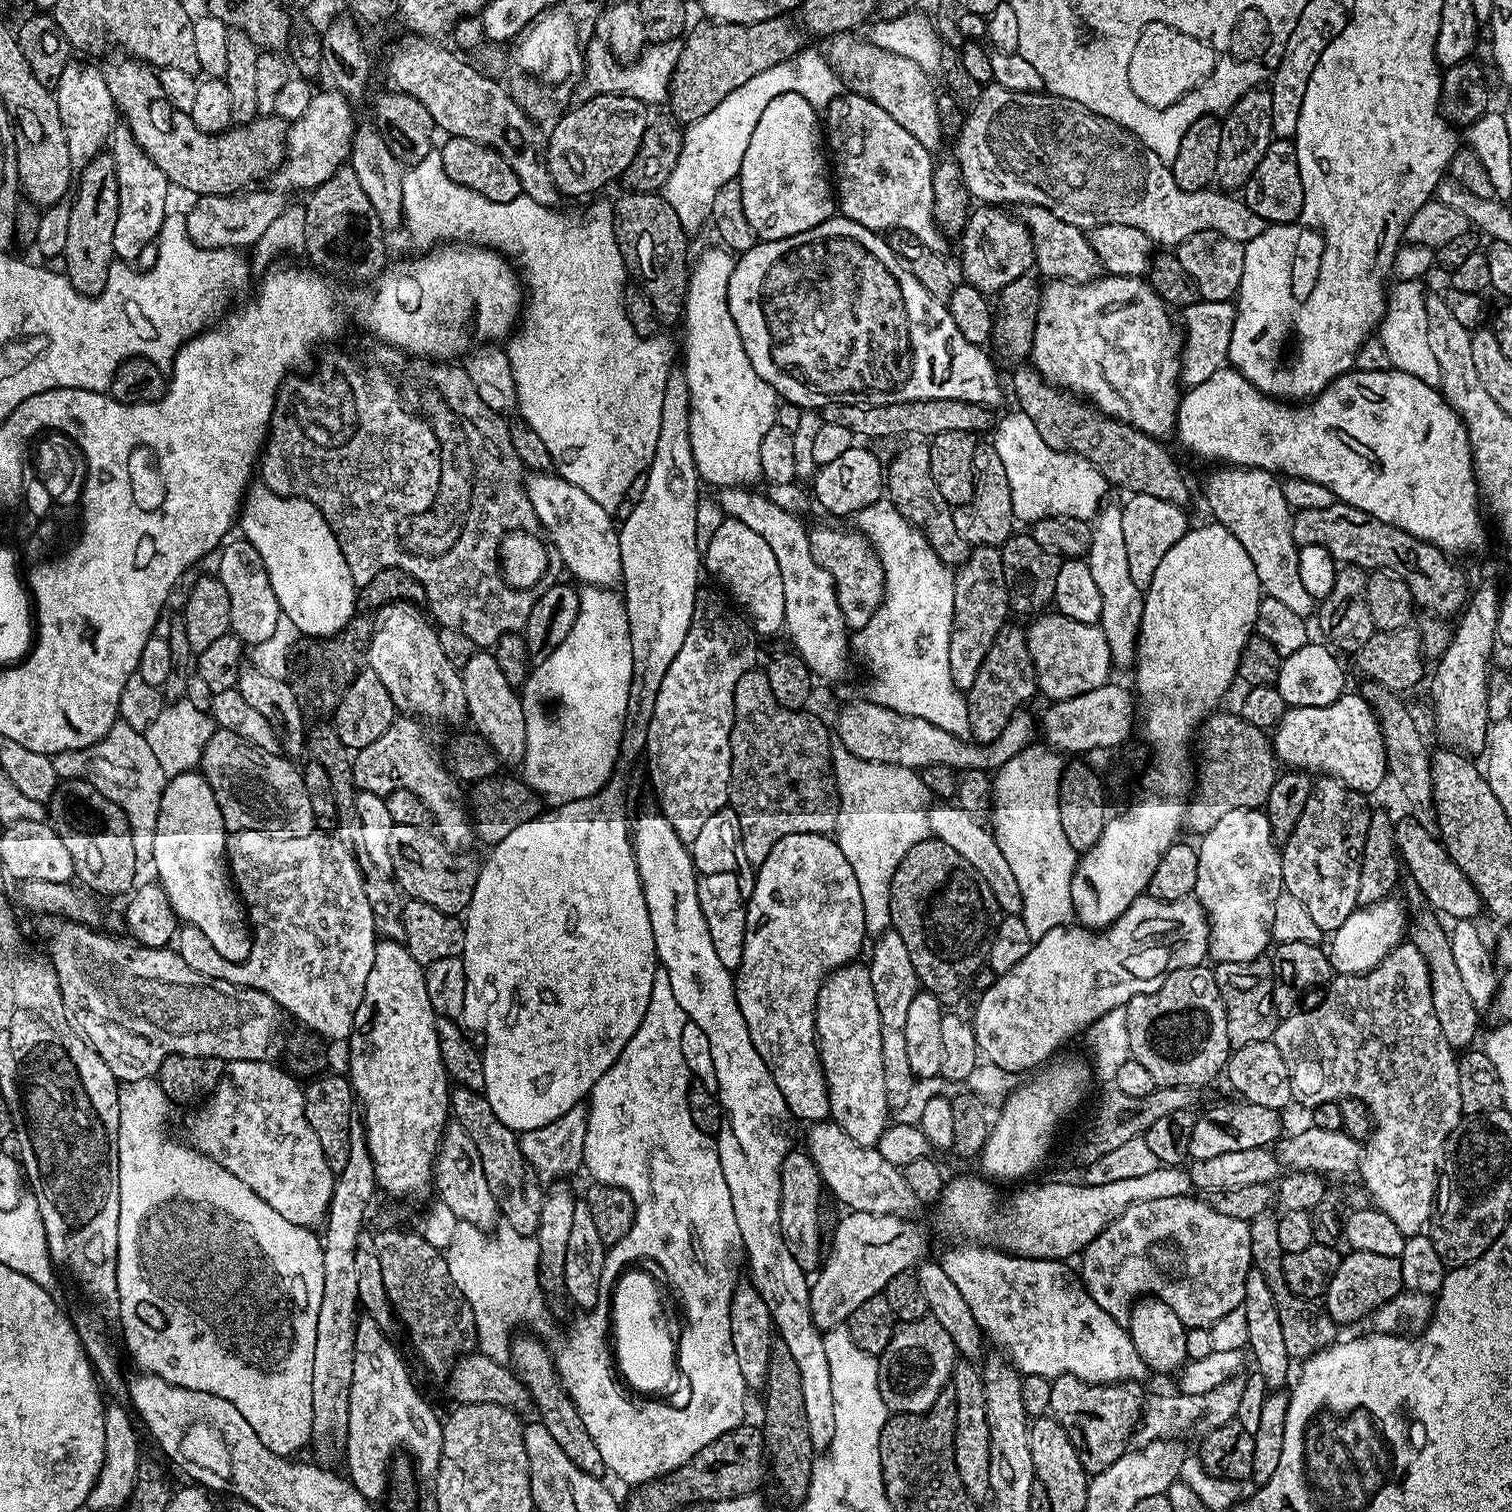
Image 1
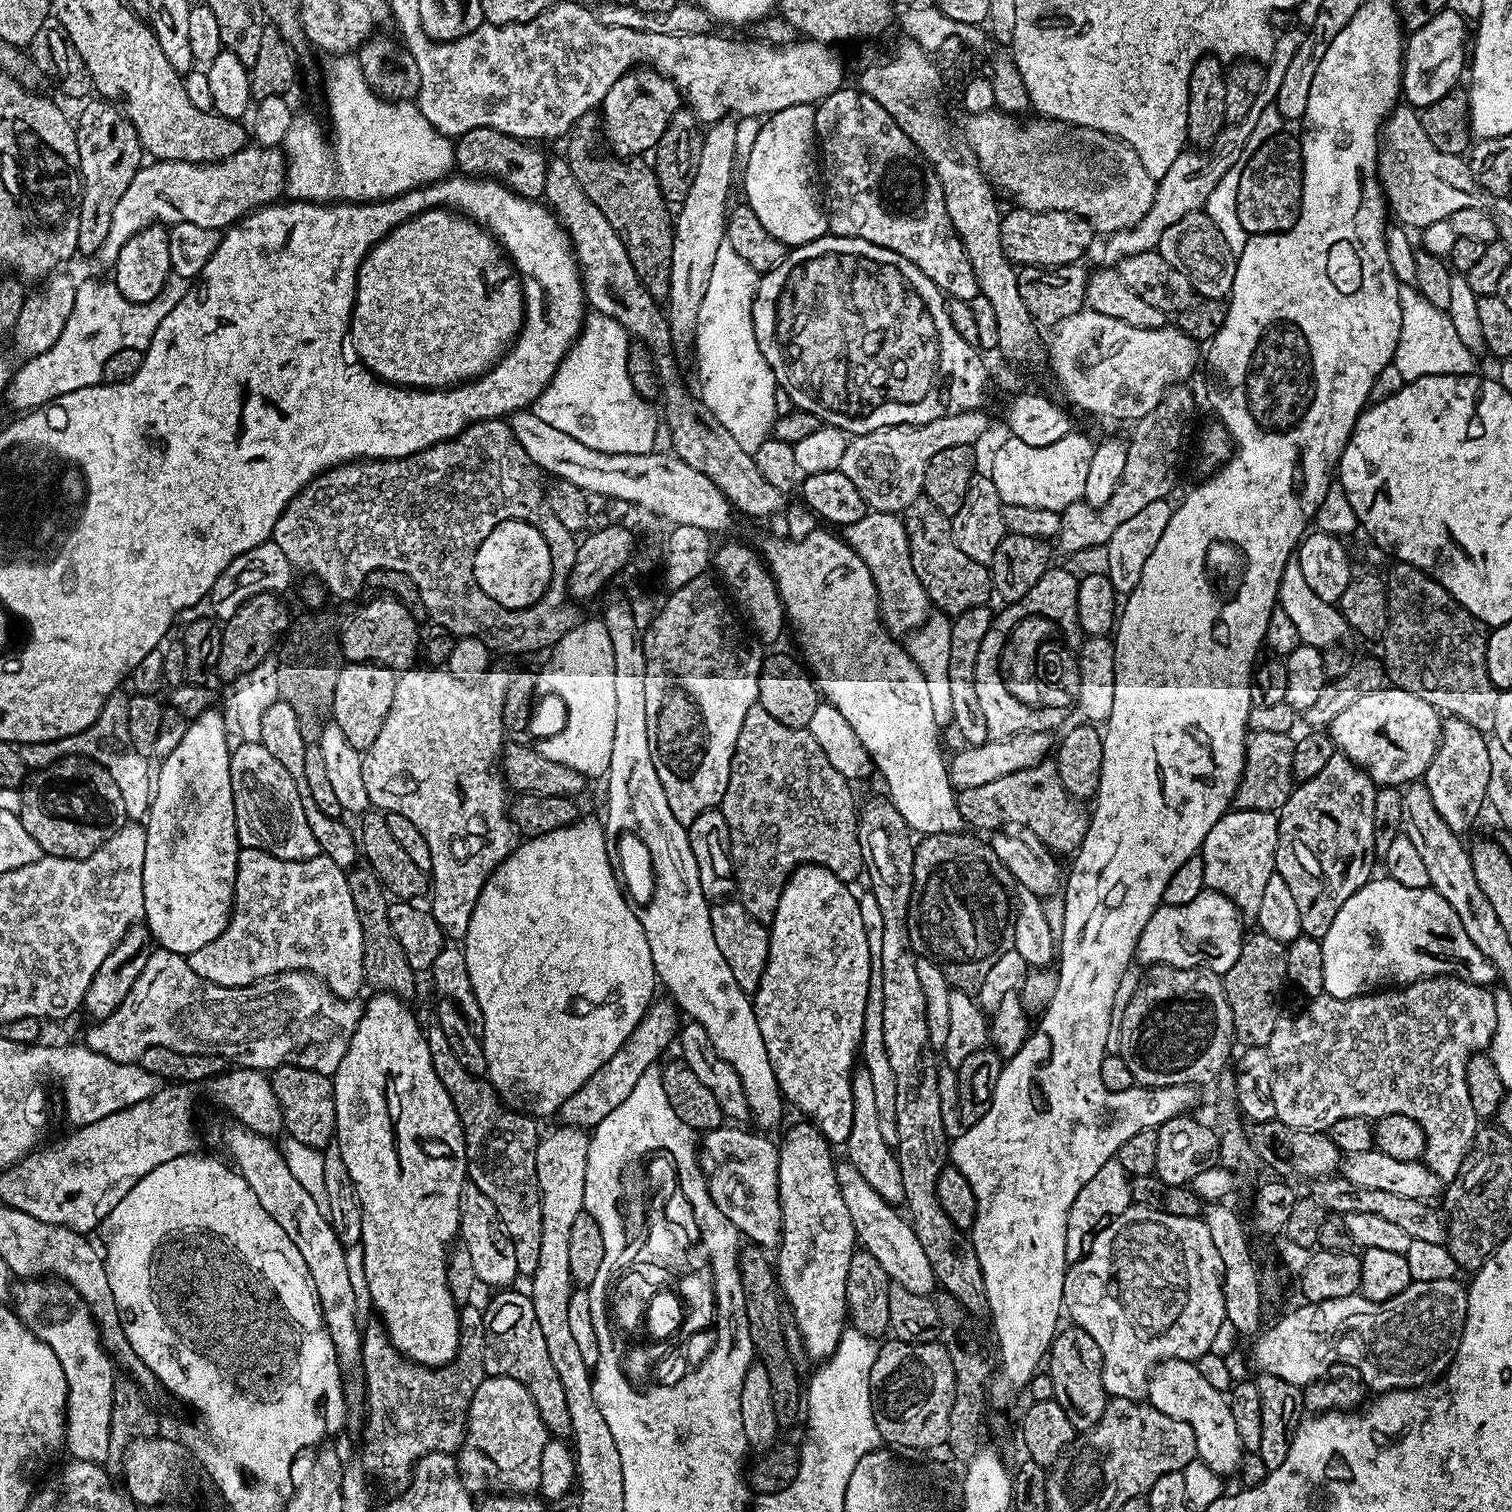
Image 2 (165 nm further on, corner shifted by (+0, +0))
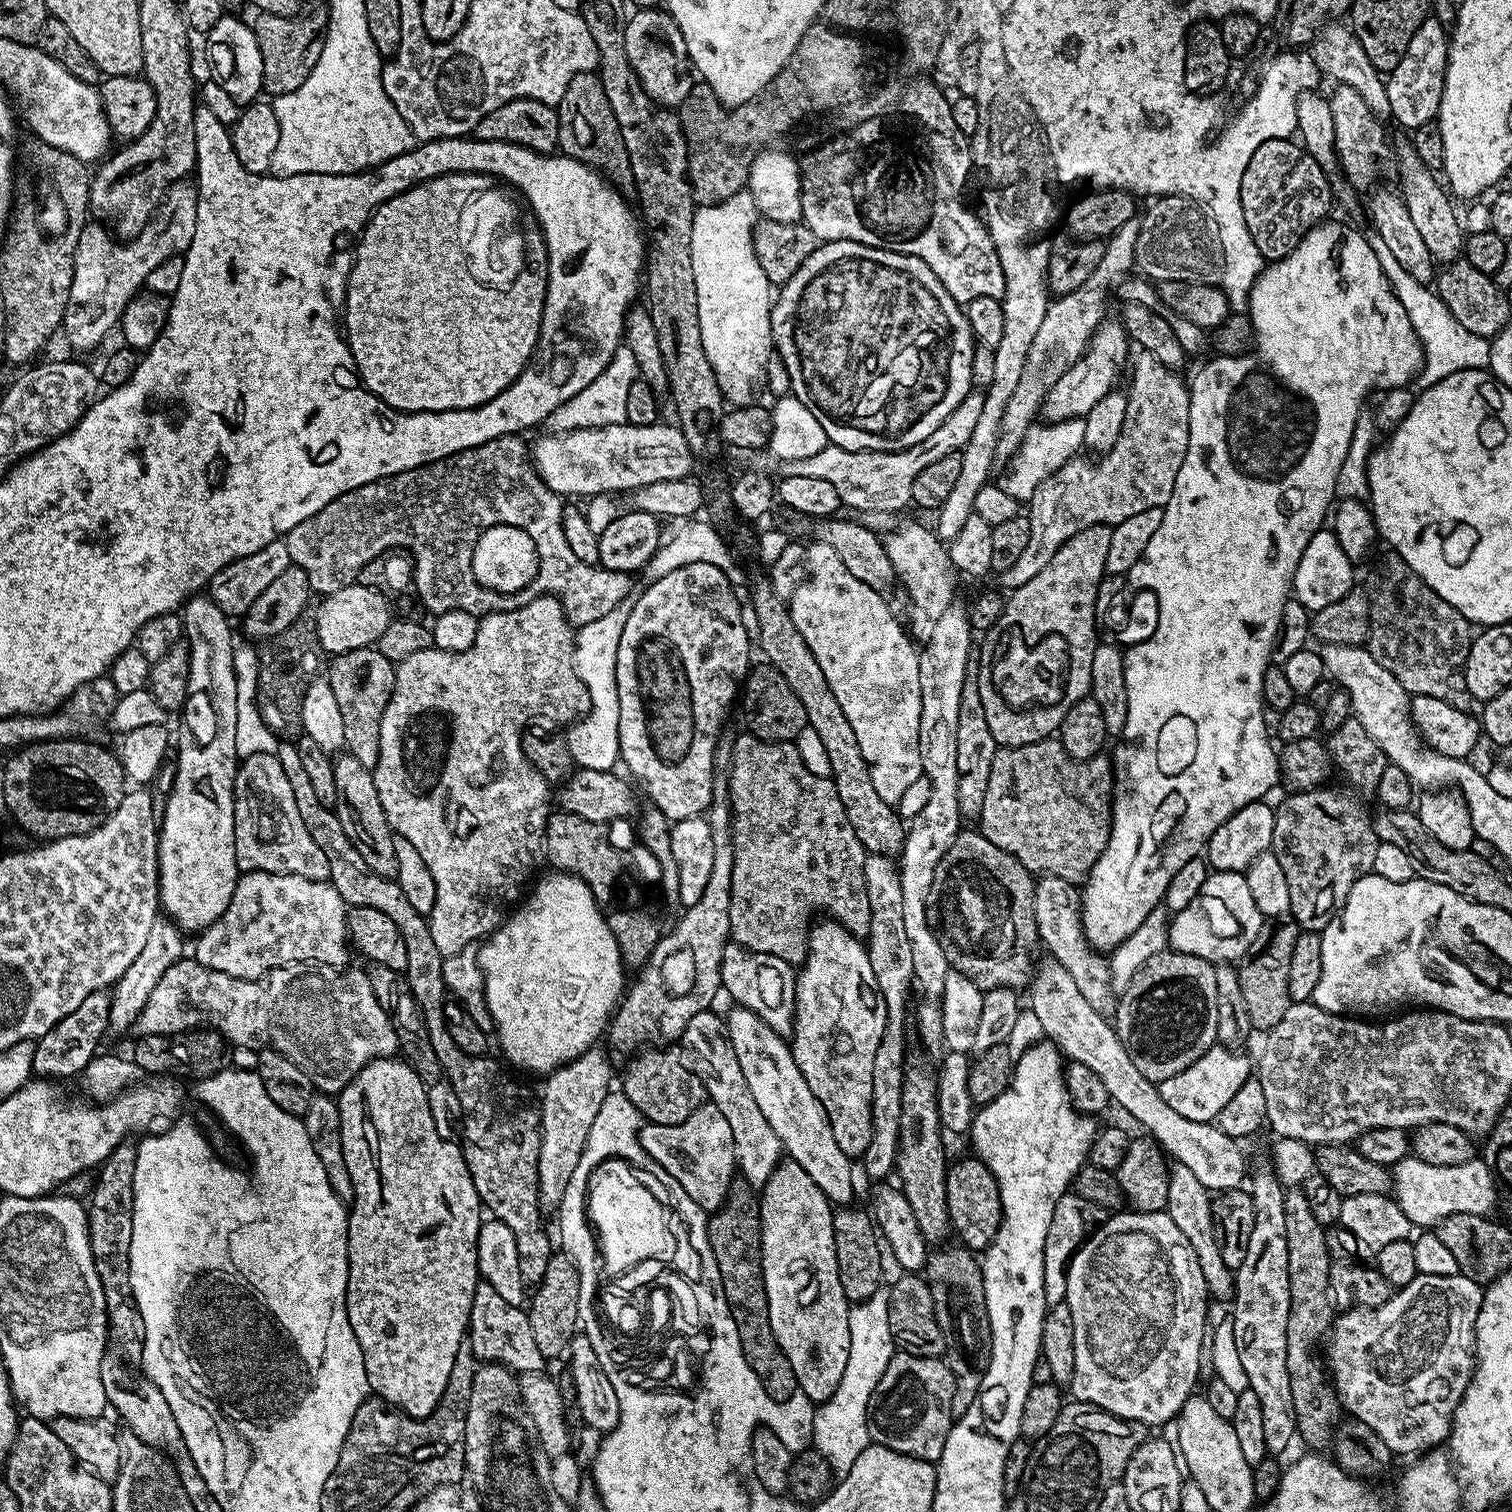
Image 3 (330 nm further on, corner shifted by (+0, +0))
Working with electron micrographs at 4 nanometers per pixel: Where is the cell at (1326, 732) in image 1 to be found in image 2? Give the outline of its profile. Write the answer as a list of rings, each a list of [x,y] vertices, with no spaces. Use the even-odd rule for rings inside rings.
[[[1385,686],[1378,690],[1370,690],[1370,694],[1362,694],[1330,726],[1332,741],[1346,758],[1353,760],[1377,786],[1394,788],[1416,782],[1423,777],[1425,770],[1440,744],[1441,713],[1436,711],[1430,702],[1422,702],[1418,694],[1410,694],[1410,690],[1402,690],[1395,686]]]

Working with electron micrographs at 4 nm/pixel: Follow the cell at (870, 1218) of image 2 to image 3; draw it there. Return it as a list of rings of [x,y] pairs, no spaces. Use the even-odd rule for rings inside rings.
[[[735,1005],[725,1017],[725,1027],[731,1045],[738,1057],[738,1064],[745,1075],[746,1084],[754,1102],[765,1115],[770,1128],[778,1135],[783,1151],[817,1183],[829,1201],[836,1206],[849,1205],[854,1194],[853,1161],[842,1153],[835,1141],[829,1116],[818,1098],[802,1077],[794,1061],[791,1045],[753,1011]]]

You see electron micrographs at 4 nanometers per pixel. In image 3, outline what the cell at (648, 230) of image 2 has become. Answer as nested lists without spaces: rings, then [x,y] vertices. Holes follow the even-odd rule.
[[[579,72],[570,78],[570,86],[566,86],[566,94],[562,94],[556,113],[559,151],[563,155],[599,170],[617,189],[633,187],[630,154],[626,154],[626,142],[622,142],[618,118],[614,118],[614,110],[610,110],[610,102],[606,102],[606,90],[602,90],[596,72]]]

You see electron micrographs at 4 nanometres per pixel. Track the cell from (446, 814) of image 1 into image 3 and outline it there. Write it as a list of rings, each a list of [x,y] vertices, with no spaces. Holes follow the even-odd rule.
[[[555,596],[534,597],[532,602],[526,602],[526,606],[516,607],[512,612],[487,613],[477,623],[474,646],[470,646],[464,652],[447,652],[433,646],[426,650],[418,650],[418,654],[410,654],[410,658],[399,661],[395,669],[396,681],[390,702],[382,714],[378,762],[372,769],[372,777],[374,786],[378,786],[378,798],[382,798],[382,810],[386,810],[386,818],[393,833],[413,843],[414,850],[422,854],[422,862],[426,862],[426,870],[430,870],[430,875],[434,878],[435,902],[430,916],[427,917],[428,929],[433,935],[434,946],[437,946],[438,952],[443,956],[449,956],[471,947],[502,925],[506,918],[507,904],[523,890],[526,880],[533,879],[532,872],[540,856],[542,860],[546,848],[545,826],[552,813],[552,804],[548,781],[525,758],[520,745],[526,729],[531,725],[528,723],[536,719],[553,720],[556,724],[564,724],[563,726],[571,725],[590,710],[590,694],[576,672],[574,628],[569,624],[563,606]]]

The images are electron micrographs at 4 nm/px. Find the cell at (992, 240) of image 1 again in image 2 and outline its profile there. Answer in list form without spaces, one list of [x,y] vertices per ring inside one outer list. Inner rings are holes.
[[[1013,207],[1011,211],[1003,213],[1000,233],[1004,253],[1017,266],[1062,268],[1065,264],[1077,263],[1080,255],[1092,244],[1092,225],[1070,212],[1031,212],[1018,207]]]

